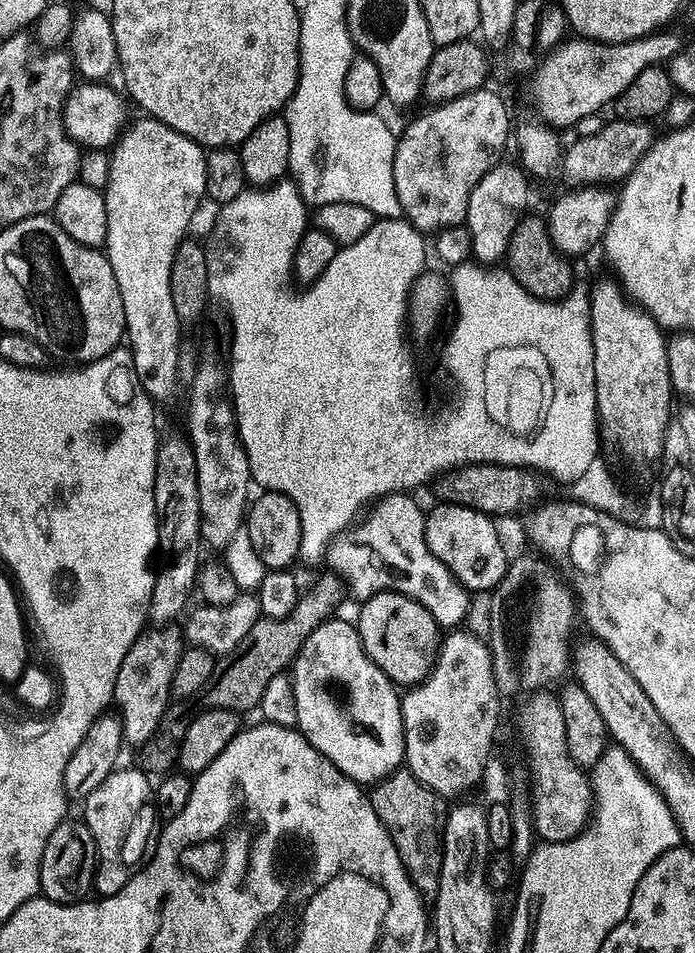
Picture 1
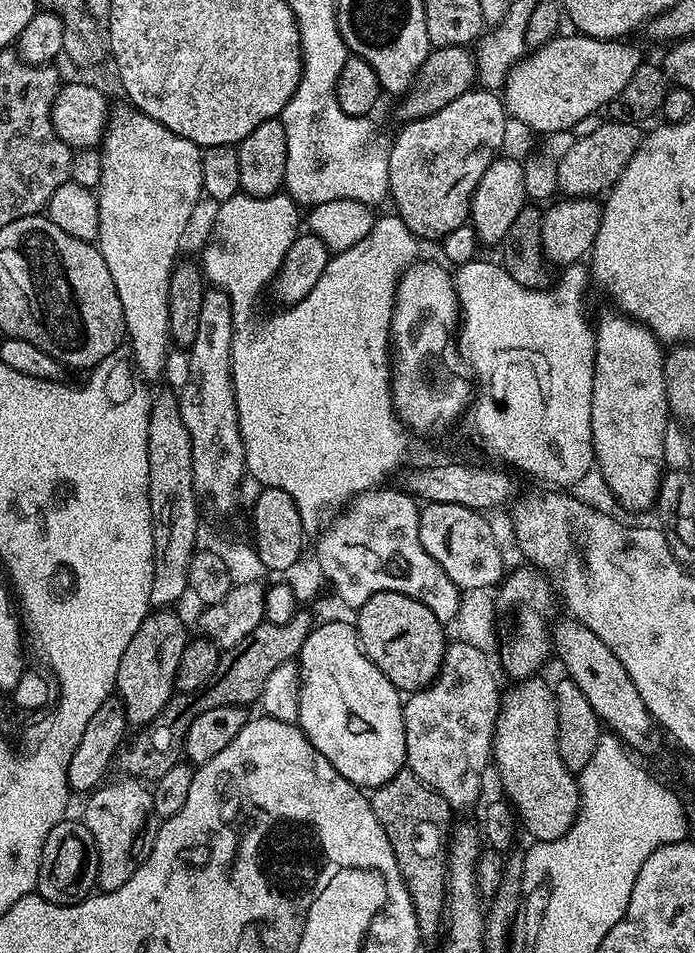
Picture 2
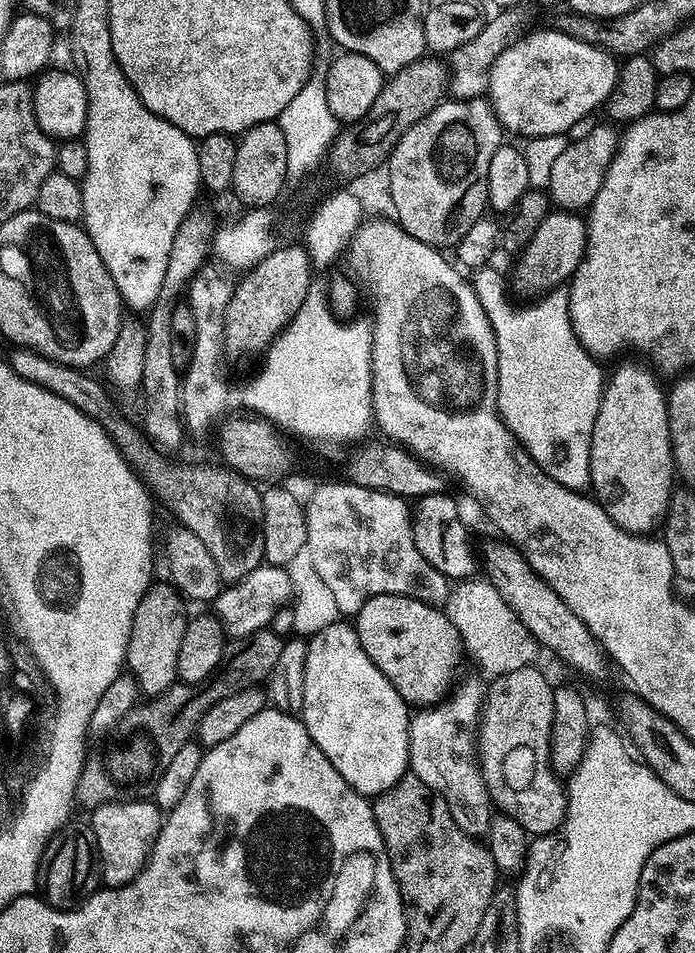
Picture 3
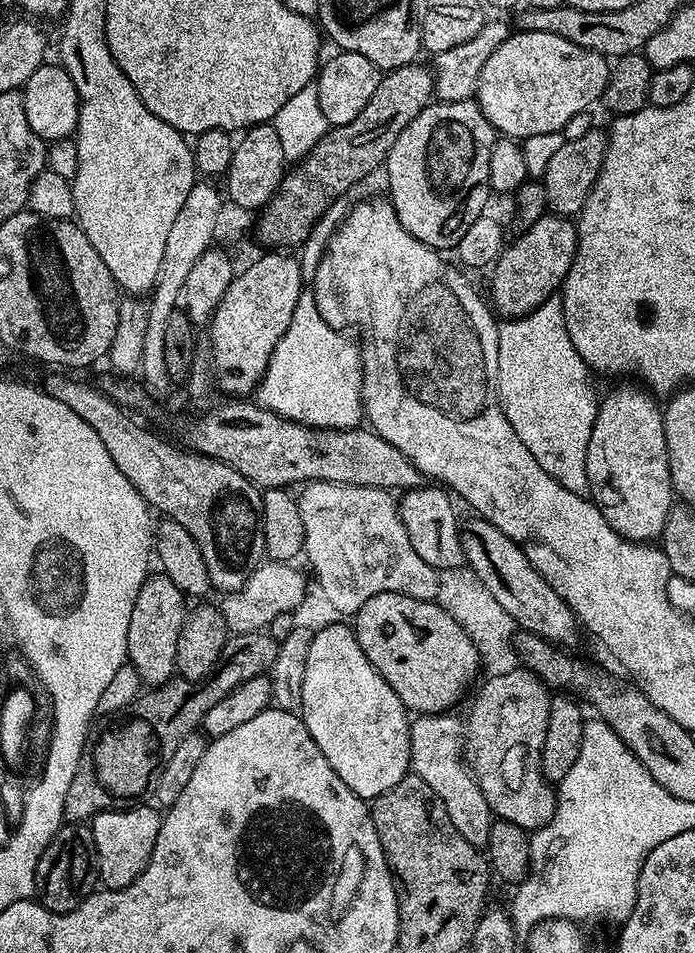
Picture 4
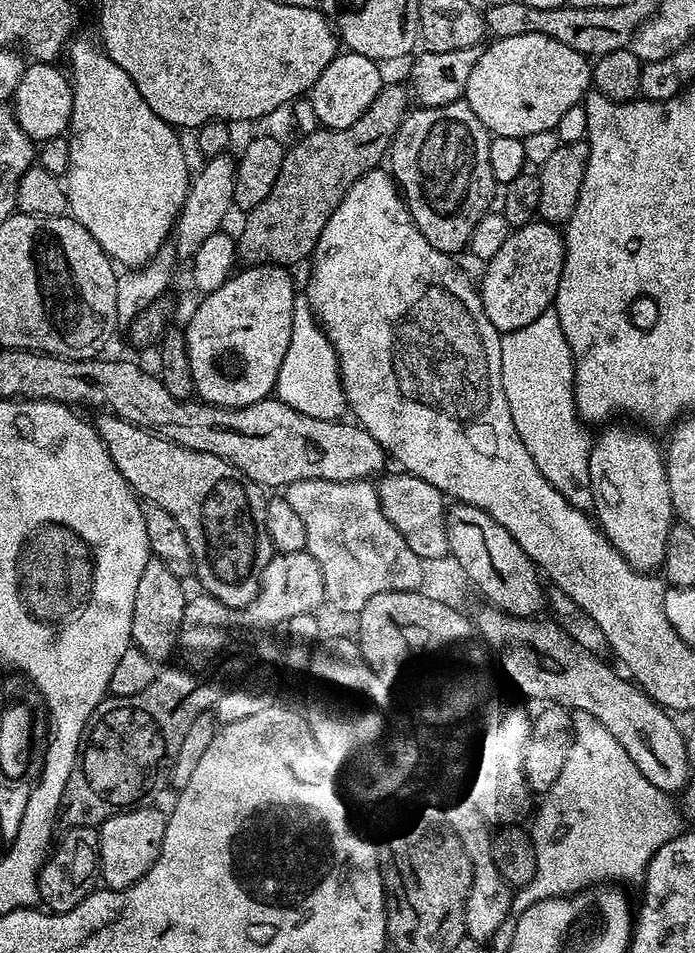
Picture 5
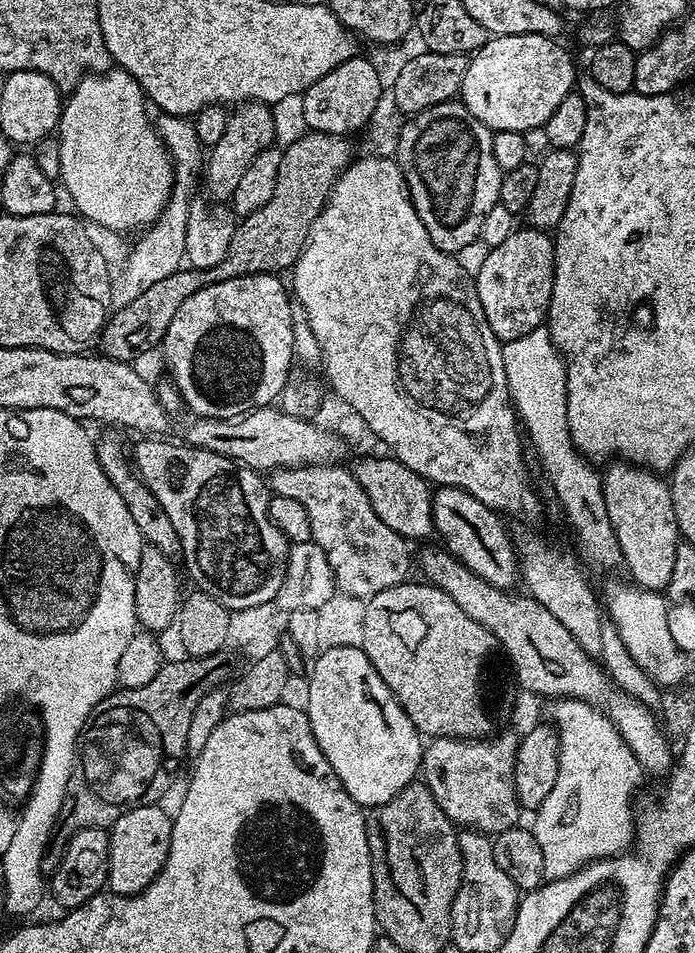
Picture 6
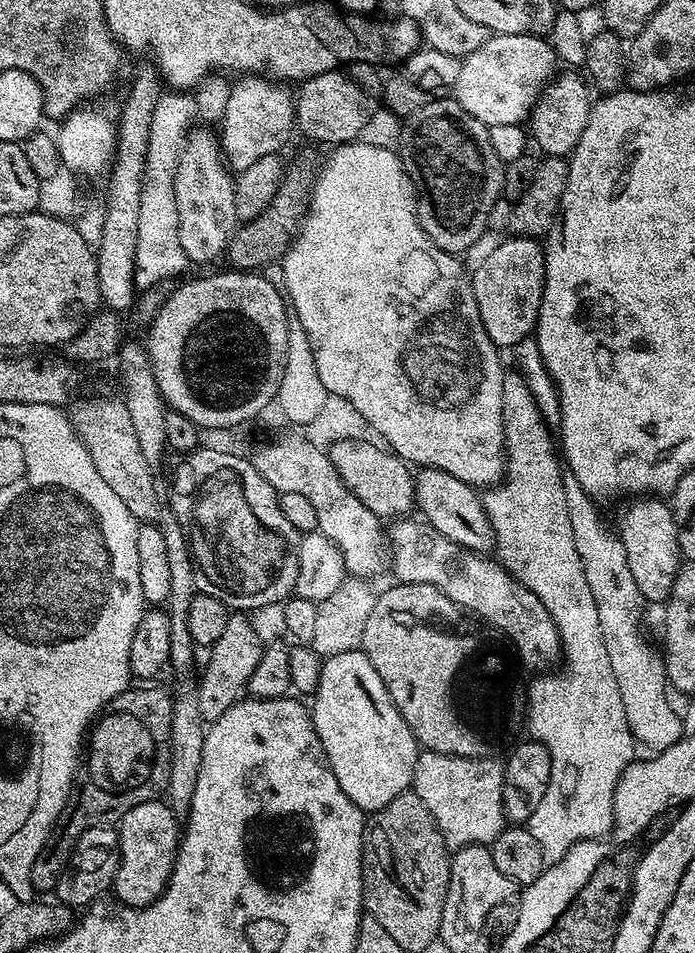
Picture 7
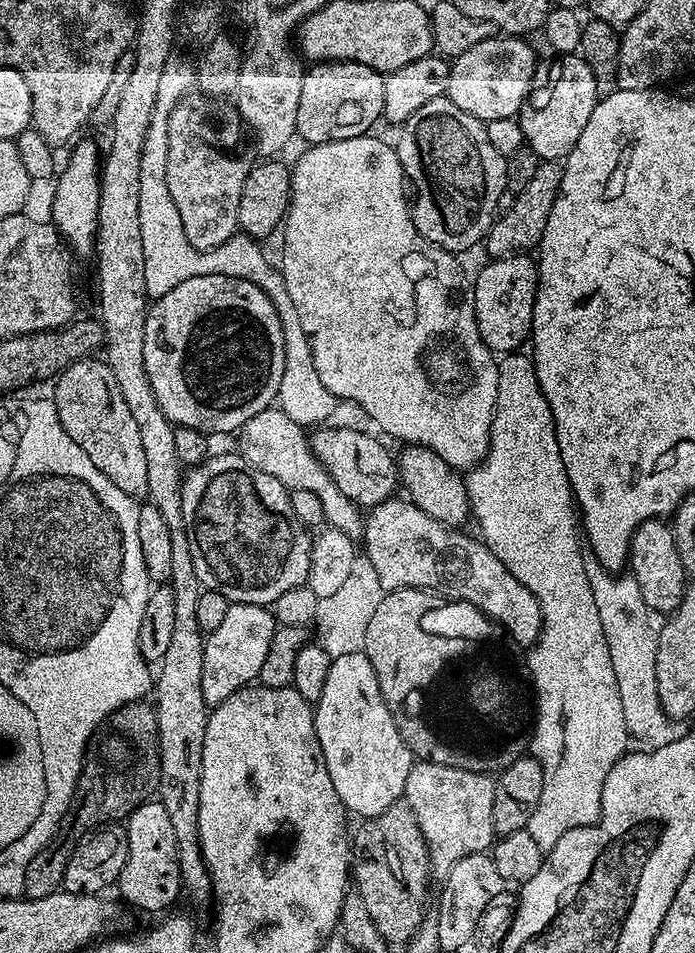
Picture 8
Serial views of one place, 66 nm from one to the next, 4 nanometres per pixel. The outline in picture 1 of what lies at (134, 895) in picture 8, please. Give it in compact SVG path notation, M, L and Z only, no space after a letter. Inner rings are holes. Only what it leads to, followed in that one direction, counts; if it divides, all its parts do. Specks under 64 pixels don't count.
M117 767L102 782L102 786L90 790L90 794L84 797L82 801L82 807L84 807L82 823L90 830L96 847L94 888L95 891L98 890L97 893L100 896L109 896L122 890L122 886L126 886L126 882L131 878L132 873L137 871L138 865L145 859L146 853L149 851L150 841L153 839L154 829L158 824L153 781L148 781L136 768Z

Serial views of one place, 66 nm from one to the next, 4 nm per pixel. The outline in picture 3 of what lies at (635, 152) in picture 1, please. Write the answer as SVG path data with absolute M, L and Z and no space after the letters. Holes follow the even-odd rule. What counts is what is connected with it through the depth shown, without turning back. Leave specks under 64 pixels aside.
M598 122L594 130L586 134L586 138L578 138L569 142L566 150L563 150L562 154L555 159L546 192L557 209L579 213L581 210L591 208L598 190L602 190L602 182L606 178L608 167L620 147L622 136L614 129L616 128L611 123Z

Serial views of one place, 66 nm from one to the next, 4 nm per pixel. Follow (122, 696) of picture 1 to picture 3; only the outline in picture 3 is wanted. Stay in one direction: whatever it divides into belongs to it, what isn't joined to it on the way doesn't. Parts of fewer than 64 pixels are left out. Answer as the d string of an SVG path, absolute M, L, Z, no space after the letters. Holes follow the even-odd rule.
M156 582L149 587L134 610L134 622L124 655L127 671L136 681L137 689L145 697L160 696L171 684L177 683L176 667L178 652L182 647L182 636L186 633L188 620L184 616L185 601L168 582Z

